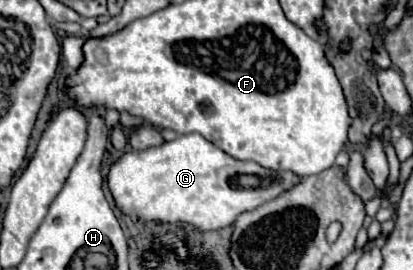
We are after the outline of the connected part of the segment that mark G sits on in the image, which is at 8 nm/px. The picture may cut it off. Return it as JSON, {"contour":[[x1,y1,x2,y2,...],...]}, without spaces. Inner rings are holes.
{"contour":[[196,133,178,135,144,151,126,151,110,165,106,177,106,185,122,213,144,223,186,225,198,233,232,225,240,213,274,199,290,189,294,181,292,173,274,173,252,161,236,161],[240,175,254,175,258,185,236,181]]}

